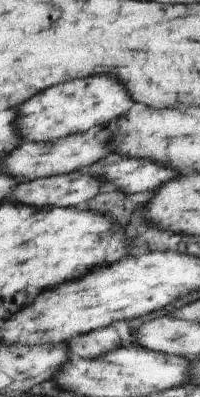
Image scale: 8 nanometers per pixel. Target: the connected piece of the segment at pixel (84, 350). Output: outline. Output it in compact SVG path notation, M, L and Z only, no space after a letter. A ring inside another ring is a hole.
M109 325L75 336L72 340L65 342L65 345L70 356L87 359L110 352L119 346L119 343L117 331Z

